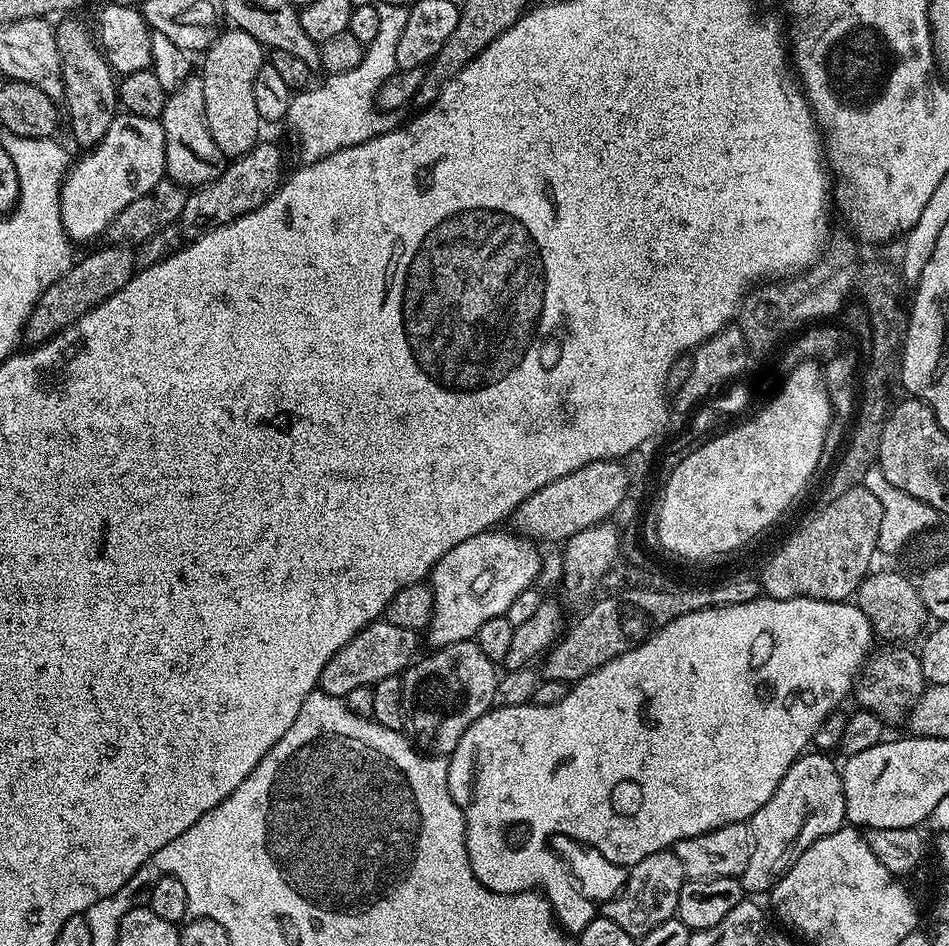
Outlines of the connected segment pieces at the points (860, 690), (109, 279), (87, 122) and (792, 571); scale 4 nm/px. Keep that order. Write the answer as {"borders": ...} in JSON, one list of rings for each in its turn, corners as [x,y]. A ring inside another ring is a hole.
{"borders":[[[[888,646],[885,652],[877,651],[865,663],[855,685],[854,700],[856,700],[861,709],[865,712],[873,712],[875,716],[880,717],[885,725],[905,723],[909,711],[916,705],[918,698],[924,693],[926,681],[922,674],[922,662],[911,647],[900,646],[895,652],[895,647]]],[[[108,242],[105,248],[92,252],[84,261],[73,263],[72,268],[36,303],[25,328],[25,341],[35,346],[51,340],[64,328],[68,328],[82,314],[86,314],[94,306],[101,304],[106,298],[118,294],[126,282],[136,275],[136,254],[131,247],[120,242]]],[[[64,20],[55,25],[54,42],[62,62],[62,108],[66,113],[66,128],[81,144],[81,149],[91,150],[102,142],[110,122],[118,114],[118,80],[106,62],[93,31],[80,20]]],[[[863,486],[846,490],[846,494],[828,500],[825,505],[825,508],[813,520],[806,521],[769,558],[764,573],[759,573],[758,576],[763,595],[773,596],[775,600],[814,598],[815,600],[847,601],[849,598],[855,597],[857,588],[873,567],[872,555],[877,555],[878,552],[883,508],[878,499],[874,498],[874,495]]]]}

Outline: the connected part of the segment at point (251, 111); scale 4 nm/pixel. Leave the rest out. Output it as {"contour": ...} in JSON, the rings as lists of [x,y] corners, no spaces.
{"contour":[[[229,27],[221,31],[216,41],[203,53],[204,72],[200,76],[206,102],[204,117],[210,138],[222,150],[225,158],[244,156],[261,139],[262,121],[258,106],[254,106],[254,78],[266,62],[266,49],[250,34]]]}

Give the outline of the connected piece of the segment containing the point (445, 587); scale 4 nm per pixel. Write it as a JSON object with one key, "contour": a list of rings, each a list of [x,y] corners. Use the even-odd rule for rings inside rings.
{"contour":[[[489,530],[474,538],[466,538],[466,542],[454,546],[450,554],[446,554],[433,566],[430,587],[434,594],[434,610],[432,621],[428,623],[426,629],[426,637],[428,636],[433,649],[445,648],[454,642],[473,639],[489,618],[505,615],[510,602],[514,602],[514,598],[518,598],[522,590],[531,588],[537,583],[536,575],[540,572],[540,552],[536,548],[539,547],[529,537],[521,536],[515,531],[500,531],[504,530]]]}

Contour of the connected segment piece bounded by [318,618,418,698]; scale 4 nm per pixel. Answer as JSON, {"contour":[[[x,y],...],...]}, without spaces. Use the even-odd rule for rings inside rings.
{"contour":[[[383,618],[368,624],[326,662],[320,675],[319,691],[343,698],[350,690],[358,690],[358,686],[371,686],[382,682],[382,678],[400,676],[417,659],[416,640],[418,634],[414,630],[402,630],[402,626],[389,624]]]}

